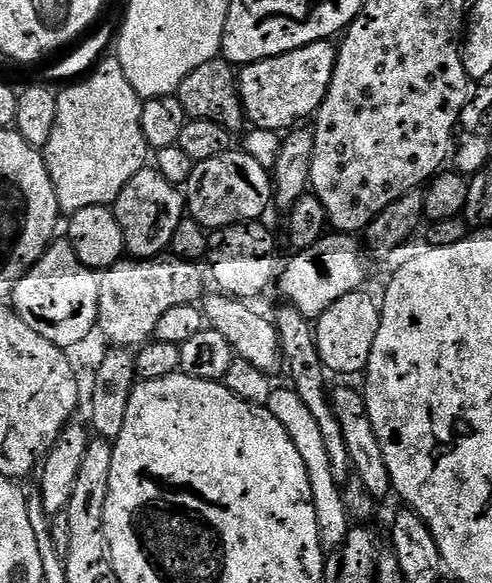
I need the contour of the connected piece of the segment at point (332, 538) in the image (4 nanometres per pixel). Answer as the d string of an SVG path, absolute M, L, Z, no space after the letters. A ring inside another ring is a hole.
M274 388L268 407L270 412L287 428L291 440L295 440L295 448L299 448L299 456L303 456L303 464L307 464L307 476L311 480L311 492L315 504L315 520L319 524L319 540L321 547L327 552L337 550L347 540L351 529L349 509L345 506L342 487L335 484L335 476L331 476L331 459L327 457L327 447L323 444L323 436L319 433L319 423L307 404L299 400L297 391L292 388Z

